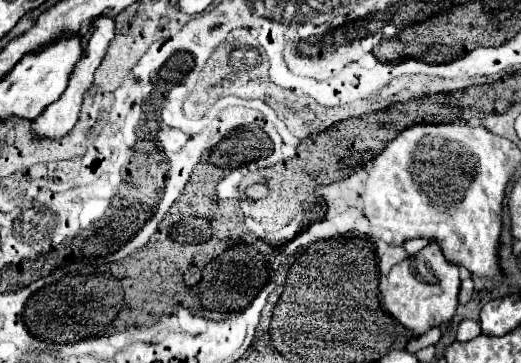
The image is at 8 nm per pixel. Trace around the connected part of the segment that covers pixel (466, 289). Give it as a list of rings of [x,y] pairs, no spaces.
[[[466,278],[461,281],[460,291],[458,295],[459,303],[466,304],[474,292],[474,284],[471,278]]]

